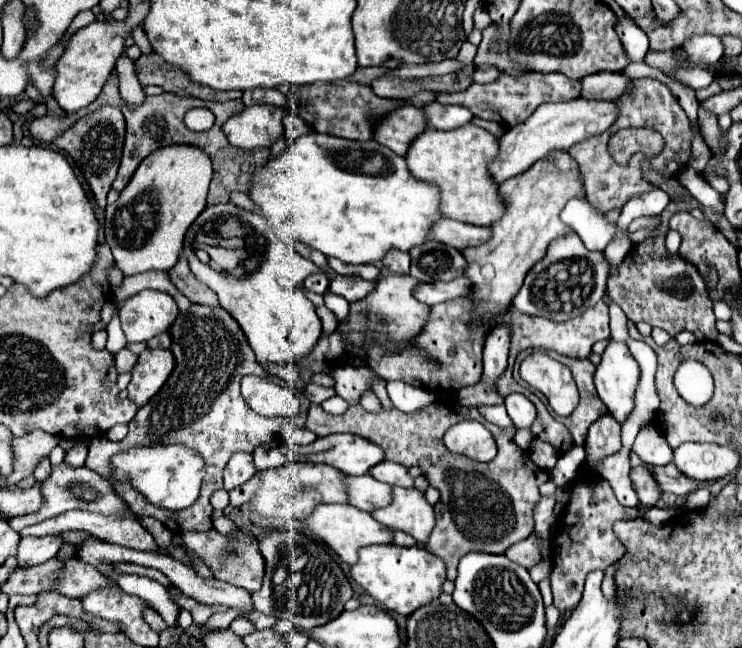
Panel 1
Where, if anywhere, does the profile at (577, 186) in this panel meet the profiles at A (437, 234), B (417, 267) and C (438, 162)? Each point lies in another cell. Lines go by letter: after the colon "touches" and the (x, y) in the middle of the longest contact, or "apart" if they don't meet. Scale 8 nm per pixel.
A: touches (481, 243)
B: touches (466, 261)
C: touches (504, 204)

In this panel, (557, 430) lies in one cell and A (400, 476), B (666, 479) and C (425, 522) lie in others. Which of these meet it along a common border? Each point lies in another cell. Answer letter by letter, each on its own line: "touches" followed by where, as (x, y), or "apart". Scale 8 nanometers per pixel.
A: apart
B: apart
C: apart

